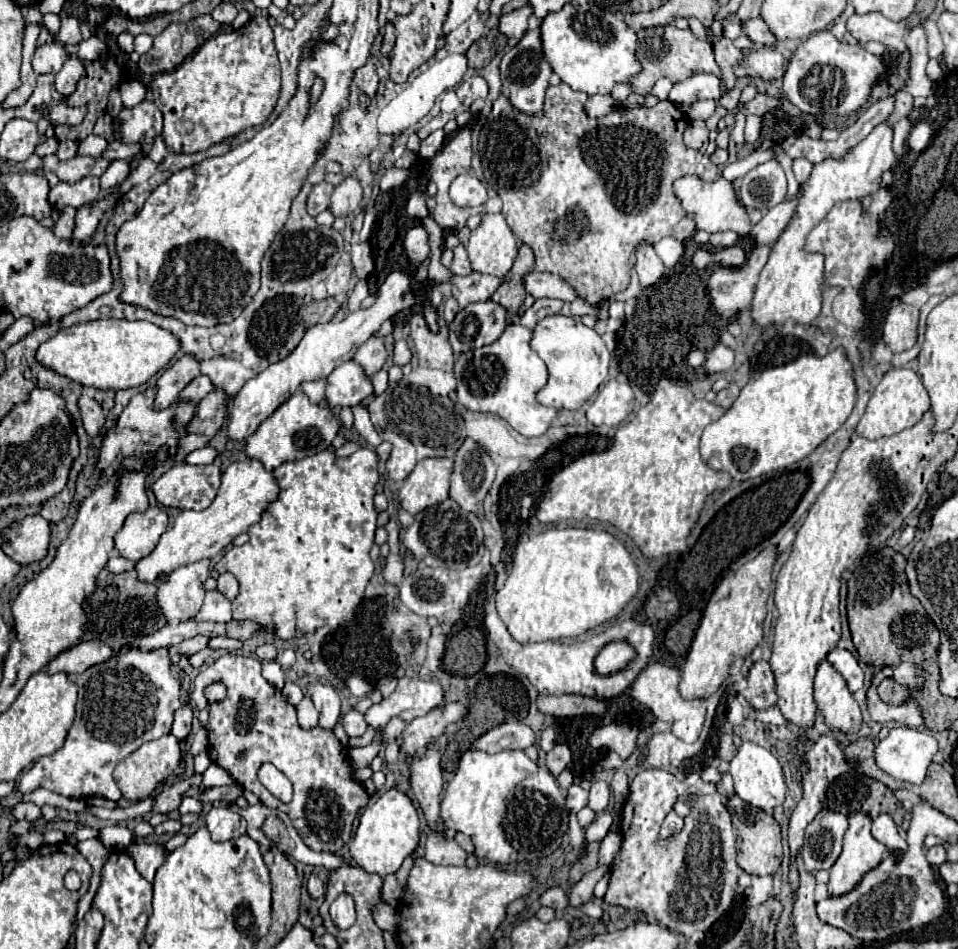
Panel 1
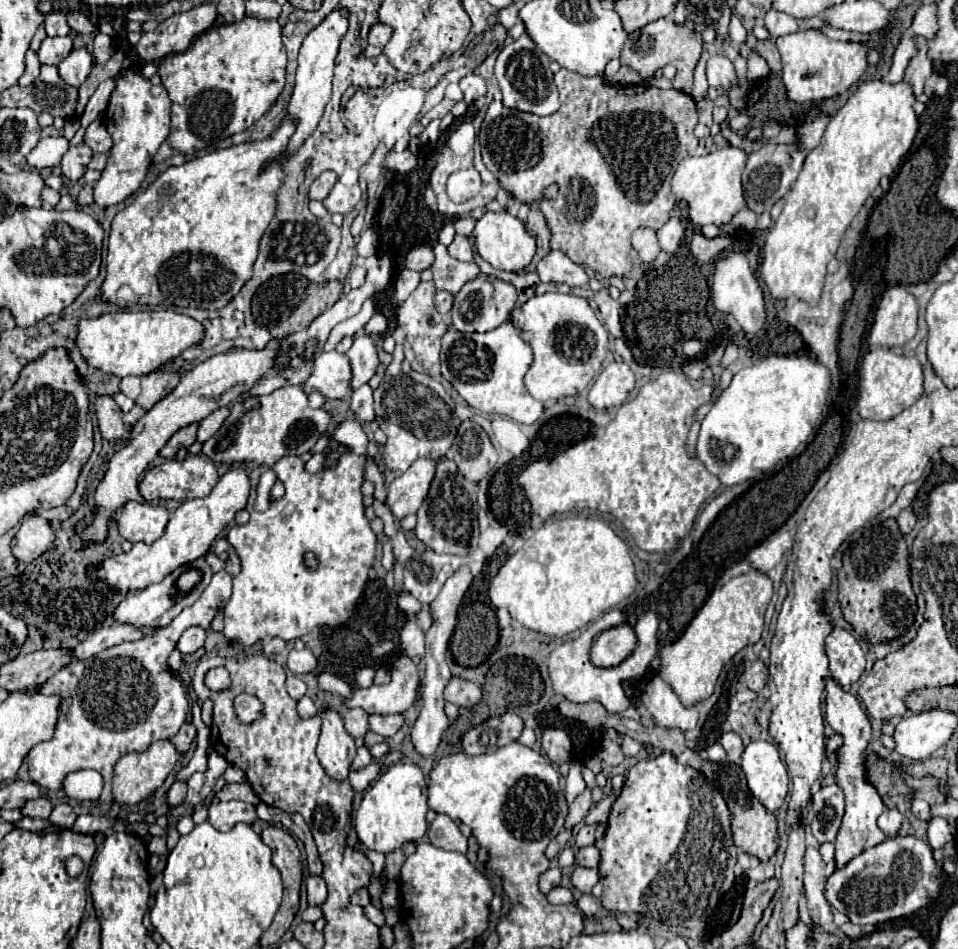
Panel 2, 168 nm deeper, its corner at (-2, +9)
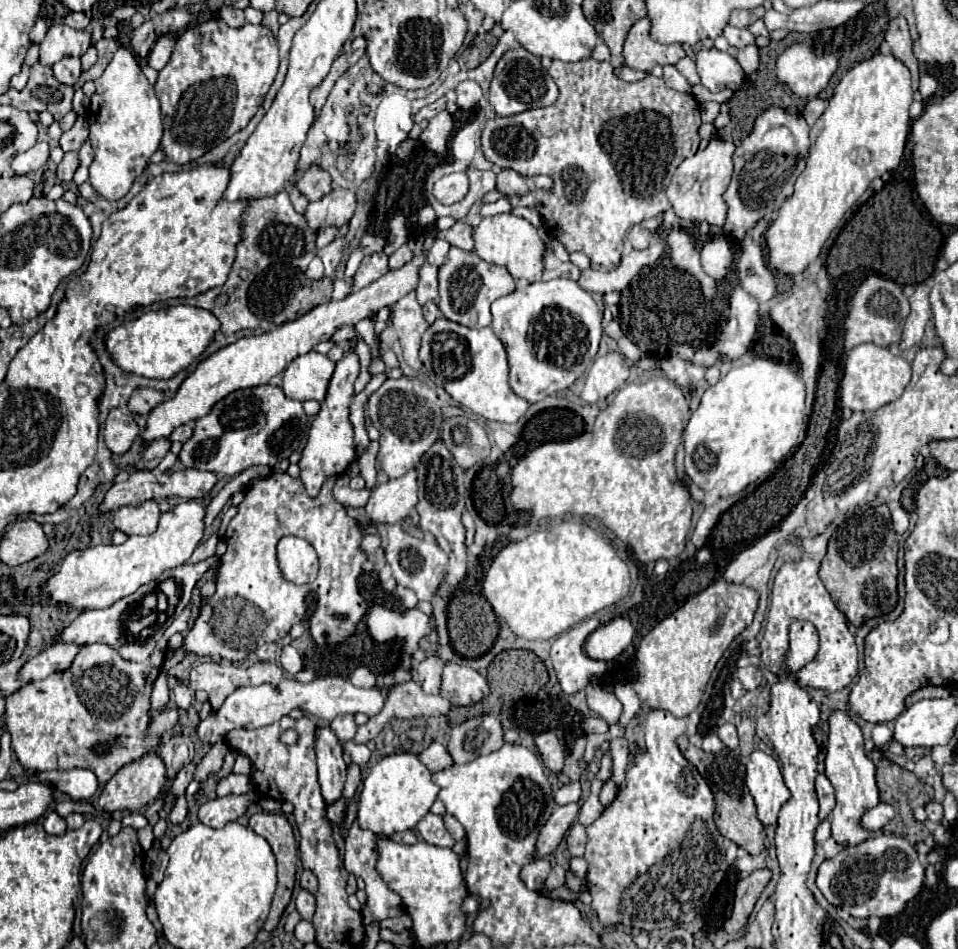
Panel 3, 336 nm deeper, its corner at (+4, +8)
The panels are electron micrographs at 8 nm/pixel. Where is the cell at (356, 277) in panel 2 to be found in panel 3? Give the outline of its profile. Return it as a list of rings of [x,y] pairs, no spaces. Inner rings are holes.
[[[383,251],[375,253],[375,255],[365,256],[361,265],[359,265],[359,271],[357,271],[355,279],[353,279],[353,289],[357,291],[357,289],[369,285],[387,271],[389,271],[388,256]]]

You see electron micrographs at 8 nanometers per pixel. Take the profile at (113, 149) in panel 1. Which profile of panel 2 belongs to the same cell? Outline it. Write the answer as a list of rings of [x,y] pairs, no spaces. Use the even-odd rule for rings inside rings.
[[[95,120],[87,132],[85,132],[85,144],[93,150],[93,152],[107,152],[111,150],[113,142],[111,142],[111,134],[107,134],[107,128],[103,126],[103,122]]]

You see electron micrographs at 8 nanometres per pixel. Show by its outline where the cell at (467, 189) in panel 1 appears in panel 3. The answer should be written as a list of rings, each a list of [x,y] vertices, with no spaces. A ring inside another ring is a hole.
[[[449,173],[435,183],[433,195],[443,205],[453,205],[461,201],[469,191],[469,179],[465,173]]]

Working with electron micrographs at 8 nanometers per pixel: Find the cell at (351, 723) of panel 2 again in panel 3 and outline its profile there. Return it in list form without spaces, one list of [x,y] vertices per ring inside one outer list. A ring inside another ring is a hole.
[[[339,715],[339,717],[335,717],[335,719],[331,721],[329,727],[333,729],[333,733],[337,735],[337,739],[339,739],[341,743],[351,741],[351,739],[355,737],[355,733],[357,733],[357,725],[355,725],[355,721],[353,721],[353,715]]]

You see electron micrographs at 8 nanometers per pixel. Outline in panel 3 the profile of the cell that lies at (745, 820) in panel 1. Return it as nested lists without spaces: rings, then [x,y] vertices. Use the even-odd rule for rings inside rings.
[[[683,735],[679,739],[681,753],[697,767],[697,771],[703,775],[703,779],[709,783],[713,795],[715,795],[715,825],[723,837],[737,843],[739,847],[747,849],[751,855],[759,855],[765,845],[765,829],[755,813],[753,797],[749,795],[749,789],[745,787],[745,765],[741,763],[739,755],[727,747],[723,747],[719,753],[707,753],[703,749],[697,749],[687,741]]]

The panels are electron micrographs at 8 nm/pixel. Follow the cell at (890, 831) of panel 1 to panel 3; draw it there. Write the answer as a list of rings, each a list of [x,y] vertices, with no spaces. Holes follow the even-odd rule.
[[[879,803],[877,807],[871,807],[869,811],[865,811],[865,815],[861,817],[861,827],[865,827],[867,831],[881,831],[895,815],[895,809],[887,803]]]

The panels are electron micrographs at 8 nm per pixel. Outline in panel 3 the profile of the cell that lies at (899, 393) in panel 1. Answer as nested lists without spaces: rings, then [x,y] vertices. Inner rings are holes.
[[[863,343],[853,347],[845,355],[843,379],[839,385],[839,401],[843,407],[849,407],[853,411],[875,411],[899,399],[909,379],[911,379],[911,365],[905,359],[893,355],[887,347]]]

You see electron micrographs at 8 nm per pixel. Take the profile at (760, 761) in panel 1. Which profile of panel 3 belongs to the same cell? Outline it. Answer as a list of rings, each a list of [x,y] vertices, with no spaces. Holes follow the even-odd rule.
[[[757,749],[751,753],[747,763],[745,783],[755,799],[759,821],[769,827],[777,825],[779,809],[789,801],[789,789],[785,787],[779,763],[773,755]]]

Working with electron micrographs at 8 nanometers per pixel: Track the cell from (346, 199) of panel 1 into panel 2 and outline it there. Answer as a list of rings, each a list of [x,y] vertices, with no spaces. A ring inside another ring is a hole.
[[[337,182],[331,190],[331,194],[323,200],[325,208],[333,214],[333,212],[339,212],[339,214],[347,214],[353,210],[353,206],[361,200],[361,188],[359,184],[353,184],[353,186],[345,186],[341,182]]]

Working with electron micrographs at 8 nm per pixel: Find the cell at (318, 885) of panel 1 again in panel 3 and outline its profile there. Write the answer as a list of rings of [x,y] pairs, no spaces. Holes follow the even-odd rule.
[[[299,891],[299,895],[297,895],[297,911],[299,911],[301,919],[311,921],[313,913],[315,913],[315,897],[311,893],[307,893],[307,891]]]

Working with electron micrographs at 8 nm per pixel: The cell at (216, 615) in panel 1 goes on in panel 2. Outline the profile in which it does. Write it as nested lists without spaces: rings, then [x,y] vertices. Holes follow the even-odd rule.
[[[221,570],[213,574],[211,584],[203,590],[201,598],[185,608],[167,628],[161,628],[149,638],[125,642],[91,658],[73,662],[49,678],[41,686],[41,692],[61,694],[59,722],[55,736],[49,742],[37,744],[29,752],[31,780],[47,790],[61,790],[71,772],[91,768],[103,776],[103,802],[111,804],[111,776],[117,758],[133,750],[145,750],[155,740],[171,740],[187,718],[187,690],[167,664],[179,636],[189,626],[209,628],[217,612],[225,610],[229,598],[231,576]]]

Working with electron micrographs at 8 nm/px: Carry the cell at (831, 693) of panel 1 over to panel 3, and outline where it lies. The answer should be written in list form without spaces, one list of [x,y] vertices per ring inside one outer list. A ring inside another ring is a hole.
[[[835,711],[829,719],[829,741],[827,741],[827,757],[825,757],[825,775],[835,787],[837,793],[837,805],[831,811],[831,831],[835,841],[843,843],[847,841],[849,845],[857,845],[865,839],[869,839],[875,833],[865,831],[859,825],[861,815],[879,803],[879,791],[875,783],[875,765],[871,759],[865,755],[863,749],[863,733],[861,729],[849,719],[847,713]]]

